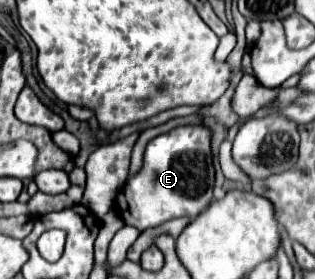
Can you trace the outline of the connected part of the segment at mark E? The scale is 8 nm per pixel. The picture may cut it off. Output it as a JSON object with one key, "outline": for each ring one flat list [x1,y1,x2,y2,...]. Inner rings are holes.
{"outline":[[176,127,170,133,154,137,144,151,142,169,132,175,124,185,124,213,120,213,126,221,126,225,136,227,138,231,146,231,152,227,158,227,170,219,176,217,190,217,194,219,200,215,212,199,212,187,214,187,214,167,210,159,210,131,206,127]]}

